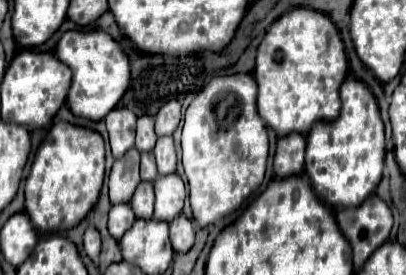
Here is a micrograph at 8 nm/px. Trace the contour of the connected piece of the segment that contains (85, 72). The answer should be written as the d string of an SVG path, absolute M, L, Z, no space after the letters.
M70 30L60 38L56 46L56 56L72 70L72 86L66 100L70 112L74 116L94 122L104 120L106 114L120 102L130 84L130 62L128 56L122 52L120 44L102 30Z

